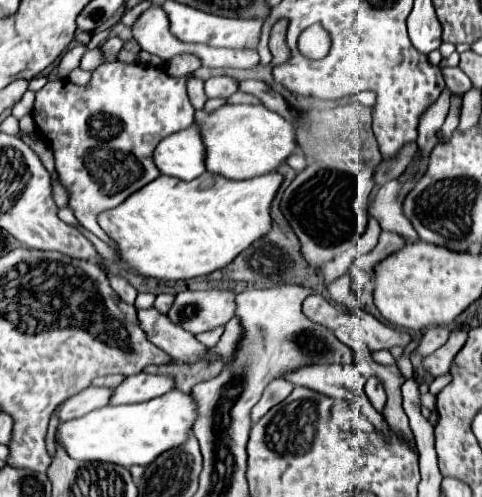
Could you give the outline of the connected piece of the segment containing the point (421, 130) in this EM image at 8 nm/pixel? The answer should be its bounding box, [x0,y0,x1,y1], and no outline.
[416,87,450,179]

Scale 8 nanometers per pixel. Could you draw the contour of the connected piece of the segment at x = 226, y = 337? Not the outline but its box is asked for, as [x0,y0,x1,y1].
[216,317,242,355]

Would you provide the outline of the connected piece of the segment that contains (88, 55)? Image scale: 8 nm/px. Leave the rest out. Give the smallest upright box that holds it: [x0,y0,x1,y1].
[80,49,102,71]

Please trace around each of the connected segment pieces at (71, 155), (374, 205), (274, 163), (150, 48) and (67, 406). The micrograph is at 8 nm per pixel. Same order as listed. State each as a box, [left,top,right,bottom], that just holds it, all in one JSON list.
[[32,61,194,247],[370,179,418,241],[196,105,296,179],[132,5,194,61],[58,387,112,421]]

